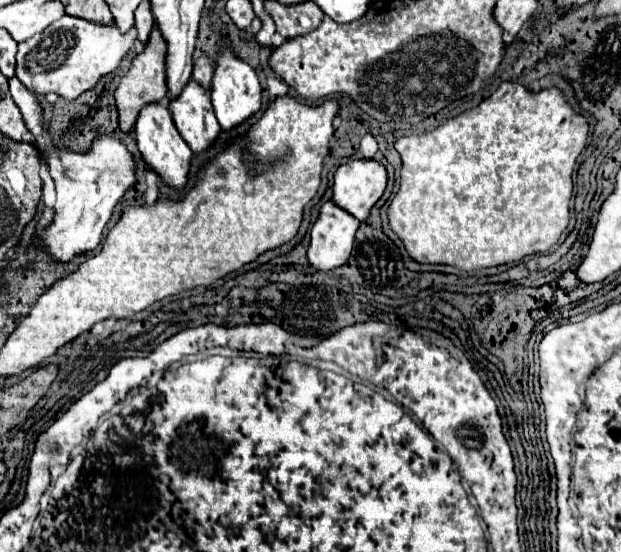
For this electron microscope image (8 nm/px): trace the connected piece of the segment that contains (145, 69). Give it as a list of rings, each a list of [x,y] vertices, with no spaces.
[[[153,27],[149,43],[145,45],[143,53],[139,53],[133,59],[131,69],[127,71],[127,75],[121,79],[121,83],[117,85],[117,89],[113,93],[117,115],[119,115],[119,129],[123,133],[133,131],[133,125],[137,121],[139,111],[147,103],[161,103],[163,97],[165,97],[165,93],[167,93],[167,83],[165,83],[165,41],[163,41],[161,33],[157,31],[157,27]]]

